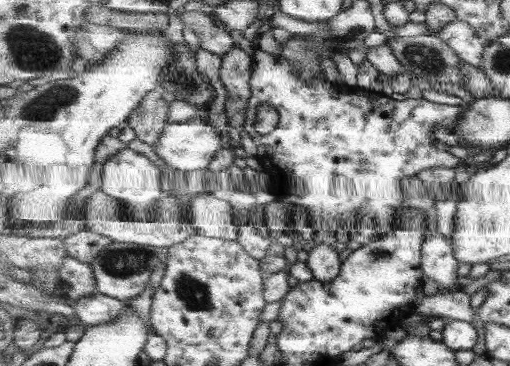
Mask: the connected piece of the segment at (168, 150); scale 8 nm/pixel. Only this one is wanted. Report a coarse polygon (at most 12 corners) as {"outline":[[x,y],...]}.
{"outline":[[205,117],[168,124],[154,147],[177,171],[209,168],[222,138]]}

